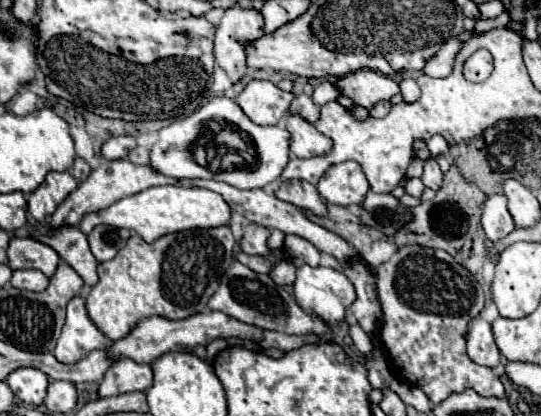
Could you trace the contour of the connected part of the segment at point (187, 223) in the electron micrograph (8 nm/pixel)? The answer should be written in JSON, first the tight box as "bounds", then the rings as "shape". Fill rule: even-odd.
{"bounds":[80,186,232,242],"shape":[[[154,186],[148,190],[142,190],[138,194],[126,196],[118,200],[116,204],[100,210],[86,214],[80,230],[88,234],[94,226],[98,224],[108,224],[116,228],[128,228],[134,230],[138,236],[142,236],[146,242],[154,242],[156,238],[172,232],[182,232],[182,230],[194,230],[194,228],[218,228],[218,226],[230,226],[230,216],[232,208],[224,204],[224,198],[212,190],[204,188],[184,188],[184,186]]]}

